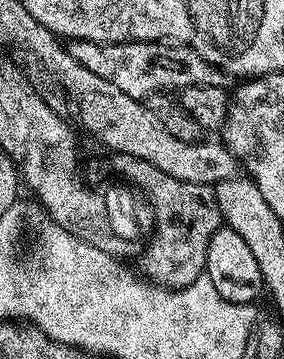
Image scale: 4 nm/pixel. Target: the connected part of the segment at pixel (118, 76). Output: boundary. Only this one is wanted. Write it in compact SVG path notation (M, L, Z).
M73 39L65 49L89 73L97 73L97 77L105 77L109 85L117 85L121 93L129 97L145 101L151 95L170 92L171 79L175 83L190 85L192 83L208 83L214 87L223 87L225 76L212 63L206 63L191 47L172 45L167 41L157 43L94 43L84 39Z

